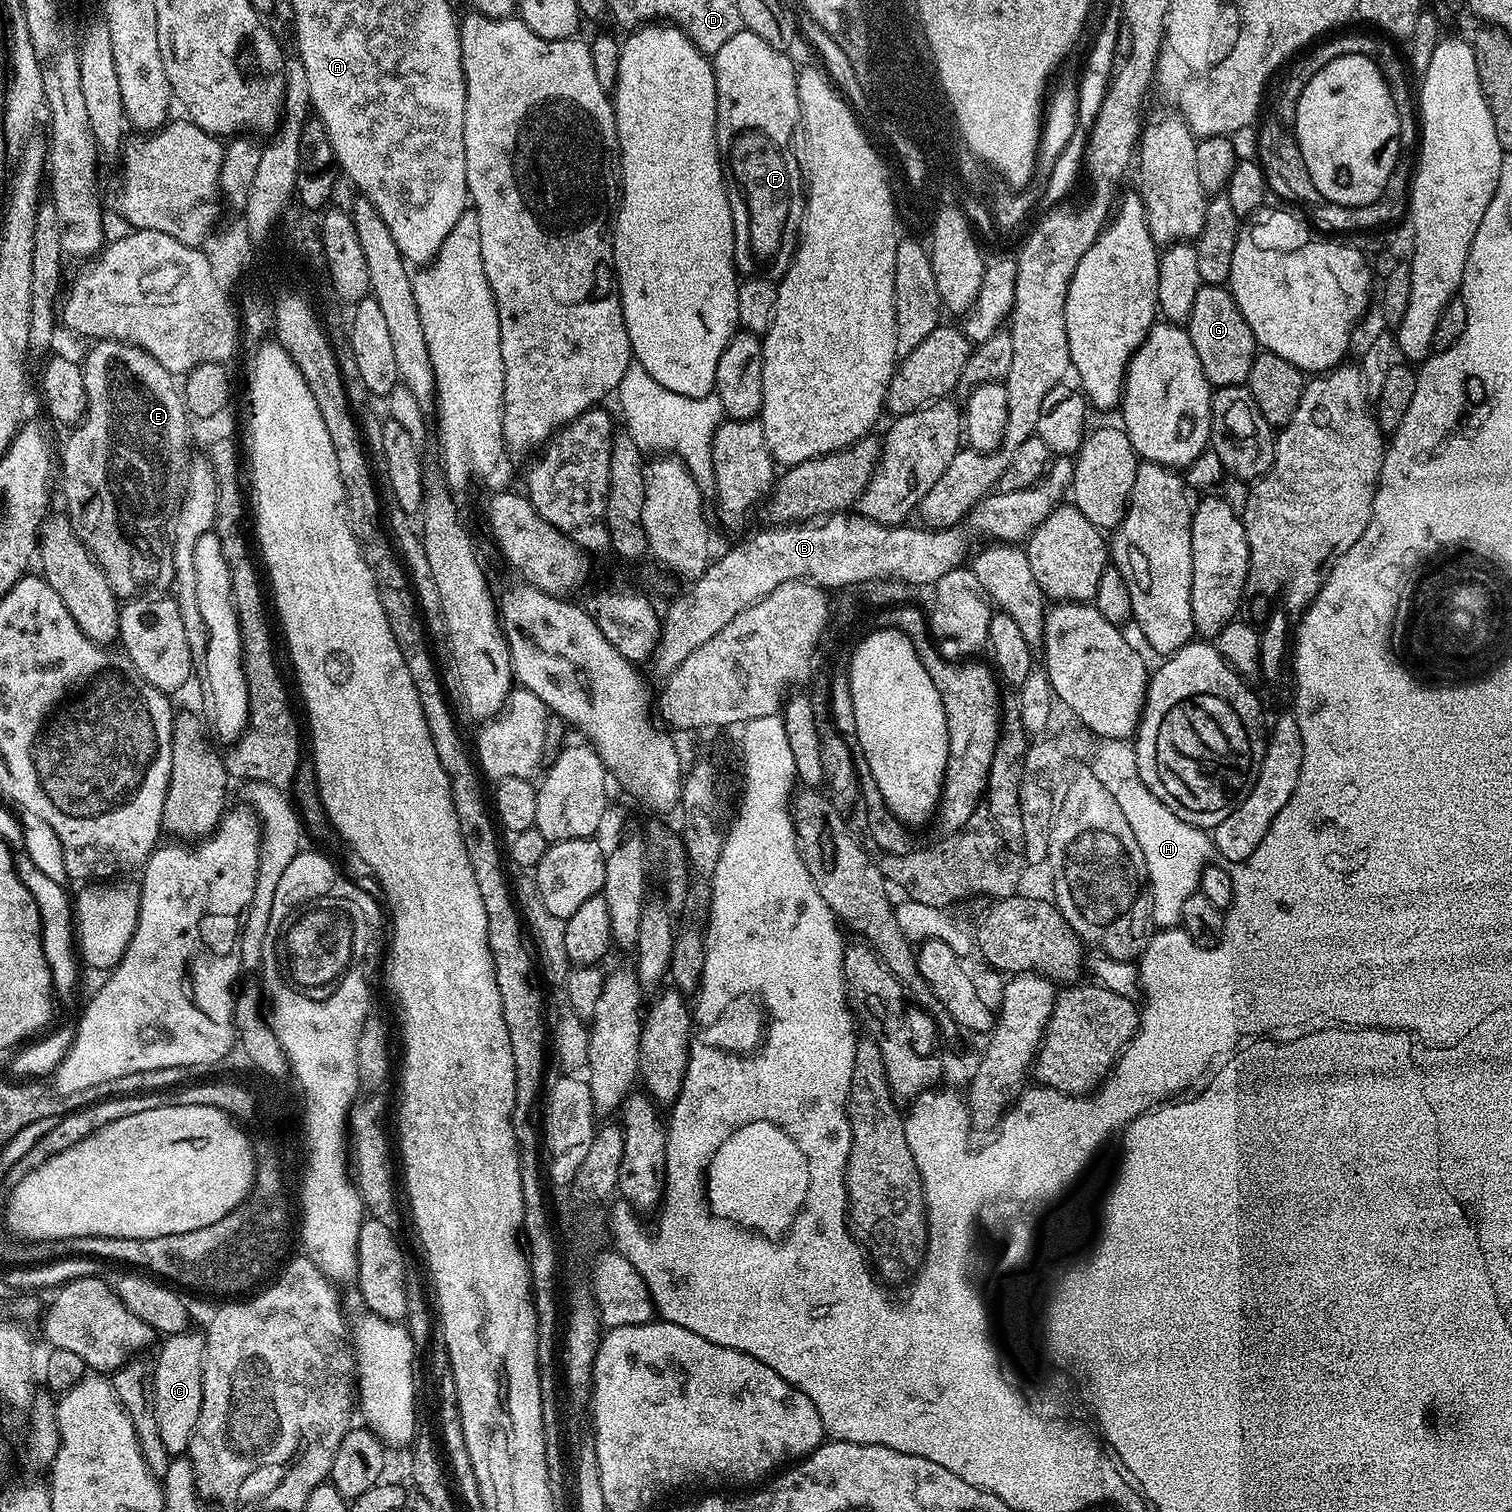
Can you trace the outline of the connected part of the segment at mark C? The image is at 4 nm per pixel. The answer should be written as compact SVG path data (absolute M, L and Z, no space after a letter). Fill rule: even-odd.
M203 1331L174 1332L167 1337L164 1345L159 1345L160 1353L154 1359L152 1389L154 1390L154 1418L158 1418L158 1434L162 1437L162 1446L166 1446L169 1457L180 1458L187 1453L188 1444L192 1441L194 1430L198 1426L198 1414L202 1410L202 1366L204 1365L204 1345L206 1336Z

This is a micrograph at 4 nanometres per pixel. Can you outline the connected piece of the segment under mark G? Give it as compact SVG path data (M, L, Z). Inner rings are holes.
M1201 283L1198 294L1194 294L1194 310L1190 310L1190 318L1186 322L1186 327L1190 334L1190 342L1194 342L1194 351L1198 354L1198 362L1202 362L1202 370L1213 389L1235 384L1243 385L1247 381L1250 370L1254 366L1258 345L1246 318L1242 318L1242 310L1238 310L1236 299L1227 287Z

